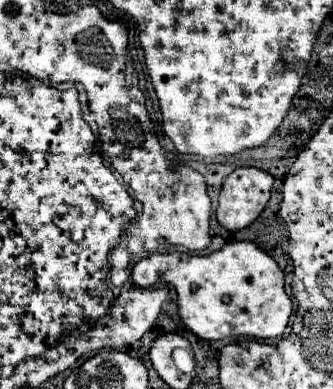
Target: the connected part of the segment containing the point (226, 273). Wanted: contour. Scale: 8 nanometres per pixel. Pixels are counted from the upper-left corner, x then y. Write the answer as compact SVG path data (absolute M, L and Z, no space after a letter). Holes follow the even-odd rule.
M239 240L229 242L221 250L205 254L205 256L193 256L187 252L167 252L167 254L151 254L139 262L135 262L131 270L131 278L137 286L153 286L157 282L173 284L177 290L177 306L179 316L183 324L203 340L223 340L227 336L255 336L255 338L279 338L289 322L289 316L293 314L293 304L283 288L283 272L277 266L277 262L259 250L253 242ZM223 296L229 298L229 302L223 302Z

